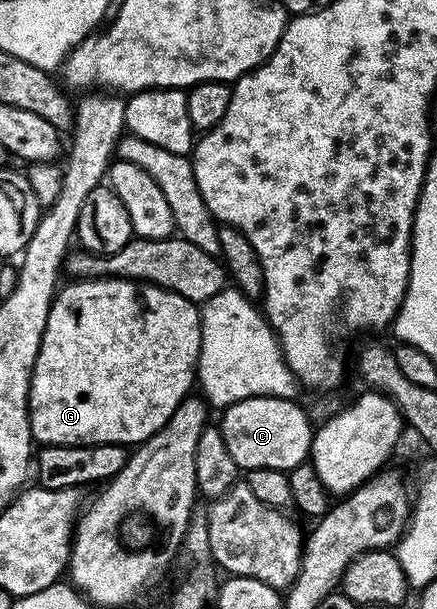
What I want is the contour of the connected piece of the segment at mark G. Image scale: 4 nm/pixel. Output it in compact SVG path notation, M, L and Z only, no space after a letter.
M87 278L73 280L70 286L62 285L58 289L49 315L47 328L43 332L43 340L39 348L39 356L35 360L35 368L31 376L31 392L29 393L29 415L31 416L31 432L34 443L41 446L83 446L86 444L140 444L147 441L175 412L175 408L194 389L197 373L197 358L201 355L201 311L192 302L175 292L165 290L162 286L152 286L150 282L138 285L131 278Z

